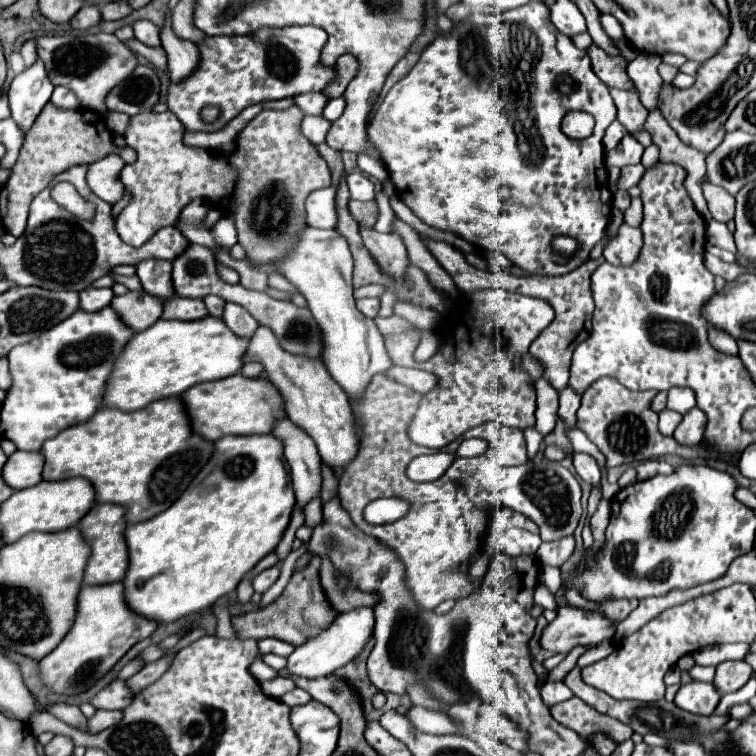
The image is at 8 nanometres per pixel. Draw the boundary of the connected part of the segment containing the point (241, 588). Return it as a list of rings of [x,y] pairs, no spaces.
[[[245,576],[241,582],[239,582],[239,586],[237,586],[237,600],[239,600],[239,604],[247,604],[249,600],[251,600],[251,596],[253,596],[253,586],[251,586],[251,580]]]

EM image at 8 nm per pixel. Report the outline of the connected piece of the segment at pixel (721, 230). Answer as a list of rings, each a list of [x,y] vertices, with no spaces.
[[[712,218],[706,220],[706,238],[711,245],[728,250],[737,255],[733,233],[729,231],[725,223]]]

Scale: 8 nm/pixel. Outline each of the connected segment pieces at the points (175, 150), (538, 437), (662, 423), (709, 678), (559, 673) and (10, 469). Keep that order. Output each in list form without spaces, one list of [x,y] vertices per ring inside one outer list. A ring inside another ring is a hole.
[[[291,106],[287,110],[271,110],[271,108],[263,110],[239,134],[237,148],[229,154],[219,156],[219,150],[185,146],[183,124],[179,122],[179,118],[175,118],[173,112],[161,112],[161,114],[141,112],[131,116],[129,126],[123,132],[123,138],[127,146],[137,152],[137,160],[129,166],[123,166],[121,170],[121,182],[125,184],[125,190],[131,194],[131,200],[117,218],[117,224],[115,224],[117,234],[121,236],[123,242],[131,246],[141,246],[157,230],[165,226],[175,226],[179,212],[191,200],[203,198],[205,202],[213,206],[223,206],[225,210],[229,206],[231,210],[235,210],[239,244],[245,248],[247,258],[251,262],[267,264],[267,262],[279,260],[281,256],[287,254],[299,230],[307,226],[305,212],[303,212],[305,198],[313,190],[331,186],[331,174],[329,174],[327,162],[321,158],[317,148],[303,136],[301,120],[303,120],[303,112],[297,106]]]
[[[529,426],[529,428],[523,430],[523,436],[525,436],[525,442],[527,442],[527,458],[533,460],[543,446],[543,434],[539,434],[539,430],[535,426]]]
[[[662,410],[659,412],[659,430],[663,432],[663,434],[667,434],[667,436],[671,436],[673,434],[673,430],[675,430],[675,426],[679,424],[677,419],[682,419],[682,415],[678,412],[673,412],[673,410]]]
[[[695,664],[691,670],[687,670],[687,674],[691,676],[691,680],[697,680],[697,682],[713,682],[715,668],[713,666],[699,666],[699,664]]]
[[[575,646],[575,650],[571,650],[569,654],[567,654],[567,658],[555,668],[555,670],[551,670],[549,672],[549,682],[551,680],[563,680],[575,666],[577,666],[577,660],[579,660],[579,656],[581,654],[585,654],[589,648],[587,646]]]
[[[17,450],[13,456],[9,456],[5,468],[3,468],[3,478],[9,486],[21,490],[29,488],[41,482],[41,472],[43,472],[43,454],[41,452],[23,452]]]

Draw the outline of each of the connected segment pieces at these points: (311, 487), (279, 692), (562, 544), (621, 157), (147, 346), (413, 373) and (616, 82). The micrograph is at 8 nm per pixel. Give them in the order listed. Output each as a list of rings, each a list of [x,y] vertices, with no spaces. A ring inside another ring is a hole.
[[[279,420],[273,428],[273,434],[277,434],[283,440],[285,446],[285,458],[291,466],[291,478],[293,488],[297,496],[297,506],[303,508],[321,494],[321,460],[315,452],[313,440],[295,428],[291,420]]]
[[[275,678],[275,680],[269,680],[265,684],[261,684],[263,688],[263,694],[269,696],[269,698],[281,698],[285,692],[287,692],[287,678]]]
[[[567,536],[567,540],[559,540],[559,542],[543,542],[537,550],[537,556],[543,564],[549,564],[549,566],[557,566],[561,568],[563,562],[571,556],[575,548],[575,540],[573,536]]]
[[[625,134],[623,140],[617,144],[617,148],[605,154],[605,164],[623,168],[629,164],[639,164],[641,156],[643,156],[643,146],[631,134]]]
[[[205,316],[195,322],[167,322],[159,320],[151,328],[139,332],[129,340],[127,348],[119,354],[113,374],[107,382],[103,406],[119,408],[125,412],[141,410],[155,400],[181,396],[185,390],[199,382],[221,380],[233,376],[243,366],[243,354],[249,340],[235,336],[223,318]]]
[[[393,366],[391,370],[387,370],[387,374],[395,380],[399,380],[401,384],[413,388],[419,394],[425,394],[429,390],[433,390],[437,386],[437,378],[435,374],[429,374],[425,370],[417,370],[417,368],[403,368],[403,366]]]
[[[591,46],[587,54],[591,58],[591,68],[601,82],[605,82],[609,88],[631,90],[631,80],[625,68],[619,68],[619,64],[625,64],[623,60],[611,60],[611,56],[603,56],[603,52],[599,52],[599,48],[595,46]]]

